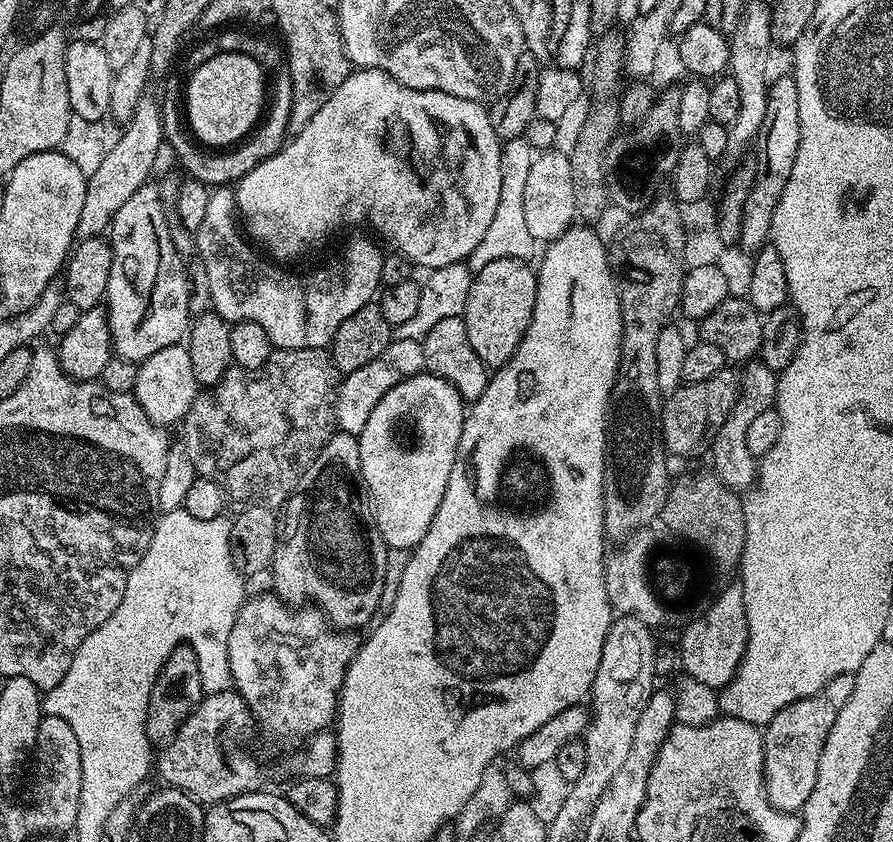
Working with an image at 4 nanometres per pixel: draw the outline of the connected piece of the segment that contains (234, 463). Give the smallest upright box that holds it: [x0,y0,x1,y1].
[182,348,342,510]

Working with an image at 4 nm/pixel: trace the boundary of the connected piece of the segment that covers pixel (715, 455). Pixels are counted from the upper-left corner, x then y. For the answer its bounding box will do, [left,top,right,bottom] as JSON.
[711,358,777,490]

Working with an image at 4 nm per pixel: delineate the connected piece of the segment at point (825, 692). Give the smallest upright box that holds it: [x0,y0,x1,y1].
[763,672,855,813]

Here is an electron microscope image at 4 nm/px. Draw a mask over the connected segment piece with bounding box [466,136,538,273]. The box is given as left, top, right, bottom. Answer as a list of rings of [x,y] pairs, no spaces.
[[[523,136],[507,141],[500,150],[500,165],[502,166],[502,191],[498,194],[498,206],[494,209],[494,219],[486,229],[486,234],[474,246],[474,250],[467,258],[467,265],[473,273],[482,270],[489,262],[498,262],[498,258],[514,258],[515,260],[527,261],[528,255],[538,242],[530,234],[526,226],[525,217],[525,191],[526,181],[530,174],[534,149],[530,142],[526,142]]]

